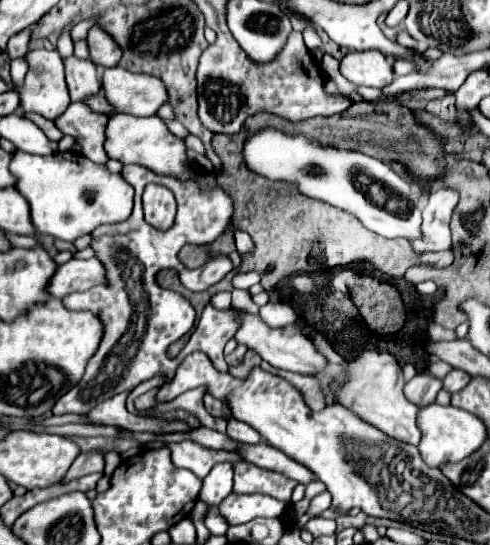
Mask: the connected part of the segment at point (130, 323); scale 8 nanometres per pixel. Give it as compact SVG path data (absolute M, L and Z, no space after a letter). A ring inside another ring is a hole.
M124 166L122 176L136 190L134 212L126 222L96 228L96 230L108 230L108 232L92 240L96 258L106 266L108 284L94 286L86 292L74 292L62 298L62 302L70 310L90 310L98 314L104 322L104 338L96 354L90 358L86 366L86 374L78 382L78 386L74 386L68 394L64 394L56 402L52 410L56 416L70 414L70 412L88 414L96 404L104 402L106 398L112 398L114 394L136 388L140 382L150 380L158 372L164 372L168 374L168 378L172 378L174 370L182 364L182 360L196 350L208 354L220 372L228 370L222 350L238 330L238 312L232 308L216 310L212 304L208 304L184 350L176 358L168 358L166 354L168 346L191 330L196 321L196 313L191 304L186 300L180 300L178 292L162 290L156 282L156 274L164 268L174 268L180 276L180 282L192 292L204 292L212 284L220 282L232 270L228 256L214 254L208 258L206 264L190 270L178 260L178 252L187 244L206 245L219 238L231 225L232 200L220 188L214 192L200 192L200 188L194 182L182 184L174 178L158 176L142 166ZM150 182L166 186L176 196L177 212L174 226L166 232L148 226L142 214L142 190L144 190L144 184L150 184ZM186 216L192 220L188 222ZM168 308L172 308L172 312L168 312ZM124 336L138 338L138 340L122 340Z

